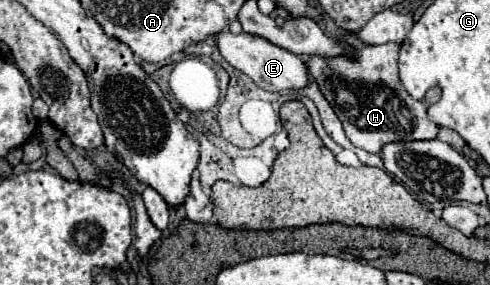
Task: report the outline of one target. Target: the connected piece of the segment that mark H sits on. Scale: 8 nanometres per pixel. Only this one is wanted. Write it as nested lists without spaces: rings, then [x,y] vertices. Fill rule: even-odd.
[[[389,42],[381,46],[365,46],[353,56],[339,56],[321,60],[311,56],[307,62],[311,78],[339,116],[347,138],[367,152],[377,154],[381,144],[397,140],[431,140],[437,138],[439,126],[427,118],[427,104],[413,100],[397,76],[399,44]]]

